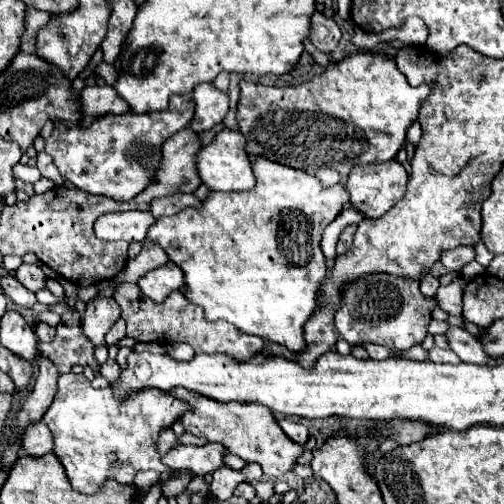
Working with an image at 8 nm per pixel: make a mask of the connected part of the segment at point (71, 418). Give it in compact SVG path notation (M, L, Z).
M70 372L58 378L56 398L42 420L54 436L56 456L62 462L72 488L84 494L94 494L104 480L112 478L110 464L114 460L130 462L126 466L126 482L132 482L140 470L171 473L156 452L158 432L172 426L186 408L190 406L158 388L148 388L138 394L134 392L134 396L126 396L126 400L120 402L114 400L114 390L110 386L96 390L84 374Z

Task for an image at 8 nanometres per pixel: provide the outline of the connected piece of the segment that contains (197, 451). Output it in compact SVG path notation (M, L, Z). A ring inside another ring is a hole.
M208 442L204 446L178 444L174 450L170 450L162 458L162 462L172 470L188 468L194 476L206 476L206 474L226 466L224 454L228 454L226 448L222 448L222 444L214 444L214 442Z

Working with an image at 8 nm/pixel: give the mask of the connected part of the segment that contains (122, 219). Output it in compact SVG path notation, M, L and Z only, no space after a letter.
M140 210L108 212L96 220L94 230L100 240L142 242L152 224L154 216L150 212L140 212Z

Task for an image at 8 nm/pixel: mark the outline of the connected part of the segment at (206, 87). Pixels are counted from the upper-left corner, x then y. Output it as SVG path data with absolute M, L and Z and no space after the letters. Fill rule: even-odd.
M198 84L194 88L194 118L190 122L192 132L204 132L220 124L228 112L228 96L212 84Z

